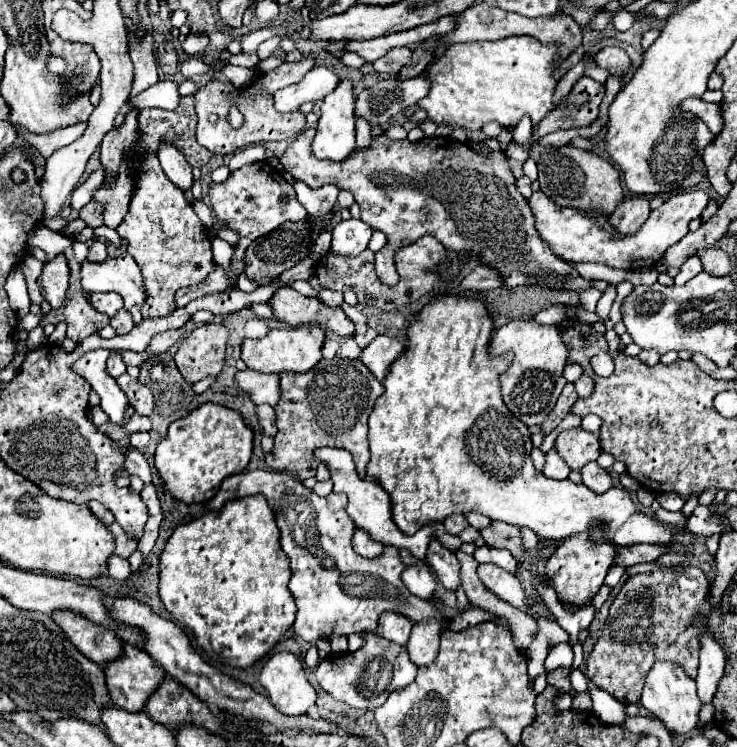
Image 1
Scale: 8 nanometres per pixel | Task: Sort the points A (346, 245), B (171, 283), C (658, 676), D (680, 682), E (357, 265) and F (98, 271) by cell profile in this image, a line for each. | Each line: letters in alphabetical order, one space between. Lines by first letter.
A
B
C D
E
F

